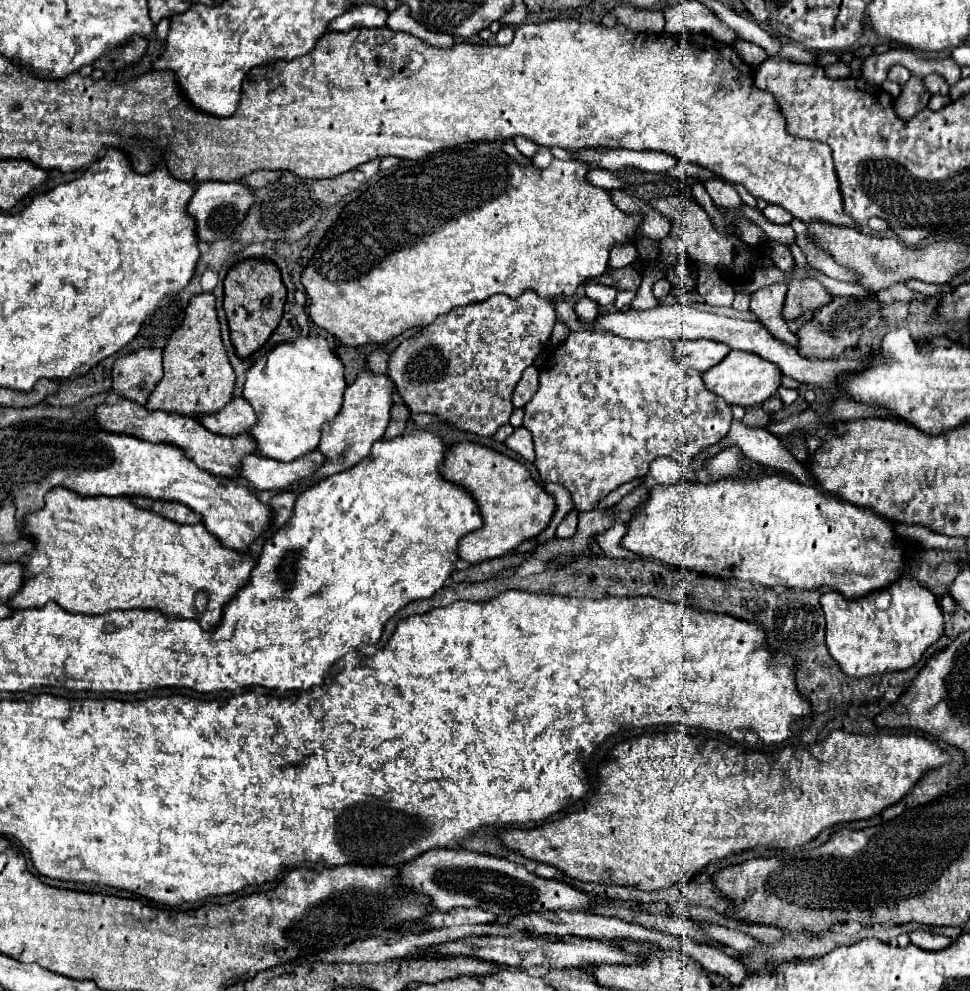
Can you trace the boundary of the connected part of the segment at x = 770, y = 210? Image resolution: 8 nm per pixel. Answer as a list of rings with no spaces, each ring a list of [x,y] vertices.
[[[768,205],[762,213],[764,213],[764,217],[766,217],[768,221],[772,221],[772,223],[780,223],[780,225],[790,223],[790,219],[792,219],[792,215],[790,215],[784,207],[776,207],[776,205]]]

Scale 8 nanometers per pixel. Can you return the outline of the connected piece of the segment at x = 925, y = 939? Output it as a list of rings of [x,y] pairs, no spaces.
[[[928,931],[910,933],[910,943],[920,949],[944,949],[950,945],[950,939],[944,935],[932,935]]]

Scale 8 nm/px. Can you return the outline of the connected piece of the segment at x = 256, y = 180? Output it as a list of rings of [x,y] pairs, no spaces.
[[[254,171],[252,175],[246,175],[242,179],[242,183],[246,183],[252,189],[260,189],[260,187],[268,187],[270,183],[280,179],[280,175],[282,173],[278,173],[278,171]]]

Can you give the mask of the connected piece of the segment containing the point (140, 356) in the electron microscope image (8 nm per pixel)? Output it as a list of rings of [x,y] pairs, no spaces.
[[[140,349],[130,355],[118,357],[112,367],[112,391],[116,391],[120,397],[138,403],[144,407],[148,403],[148,395],[156,389],[156,385],[162,379],[162,351],[160,349]]]

